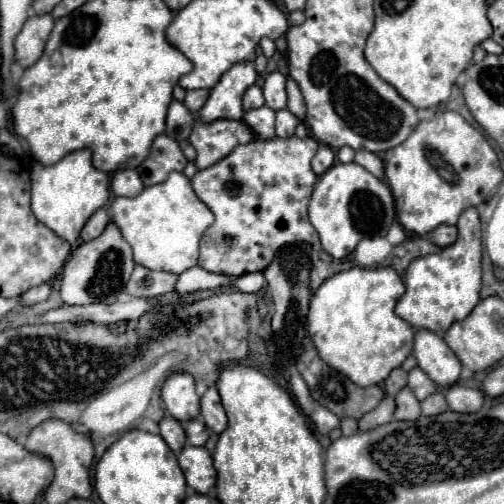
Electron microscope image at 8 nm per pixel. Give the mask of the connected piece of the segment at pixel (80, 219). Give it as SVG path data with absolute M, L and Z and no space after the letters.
M77 150L67 154L53 166L35 164L31 170L31 210L35 218L53 230L59 238L77 246L81 240L81 230L89 216L103 208L109 200L109 174L99 172L91 164L89 150Z

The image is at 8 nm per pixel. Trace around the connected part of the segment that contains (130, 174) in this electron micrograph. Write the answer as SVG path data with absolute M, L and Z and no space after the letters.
M121 170L111 178L111 192L115 196L137 196L143 192L143 182L137 170Z

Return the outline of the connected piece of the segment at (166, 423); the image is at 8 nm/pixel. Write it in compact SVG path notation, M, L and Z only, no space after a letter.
M165 416L161 422L159 422L159 428L161 428L161 438L167 442L167 446L179 454L181 448L185 446L187 438L185 438L185 430L183 426L179 424L179 420L171 418L171 416Z

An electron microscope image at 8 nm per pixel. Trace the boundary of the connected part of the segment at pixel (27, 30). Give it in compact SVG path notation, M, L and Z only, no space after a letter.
M49 14L27 18L27 22L15 38L15 64L19 64L21 68L29 68L31 64L35 64L43 54L51 28L53 18Z

